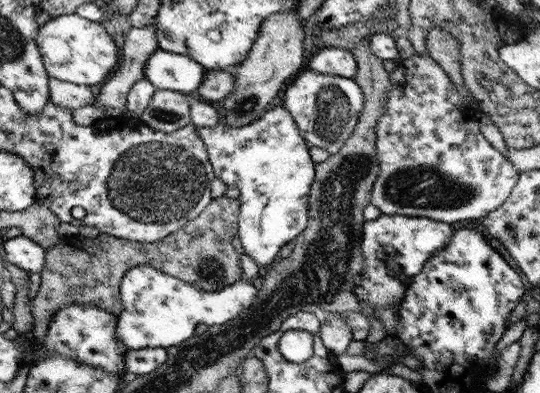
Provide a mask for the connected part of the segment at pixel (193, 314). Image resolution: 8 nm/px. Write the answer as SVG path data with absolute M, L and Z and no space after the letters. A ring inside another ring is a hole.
M149 264L129 268L119 284L118 297L121 311L117 316L118 326L115 330L117 342L123 344L127 350L146 347L165 349L175 344L182 344L201 328L212 328L215 325L226 324L236 318L254 302L257 291L258 286L256 284L247 283L246 280L241 279L220 290L208 292L200 288L194 288L193 285L163 273L159 269L152 268Z

